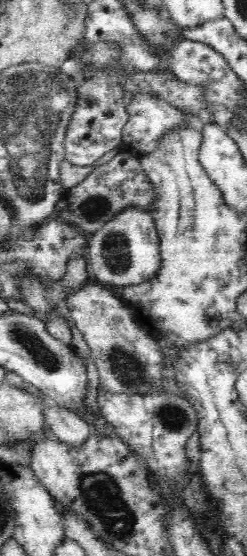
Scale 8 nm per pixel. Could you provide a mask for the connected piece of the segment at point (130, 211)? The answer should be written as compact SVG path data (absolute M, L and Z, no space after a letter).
M127 207L93 232L88 242L88 269L105 287L135 286L153 279L161 267L160 239L154 217L146 209Z

